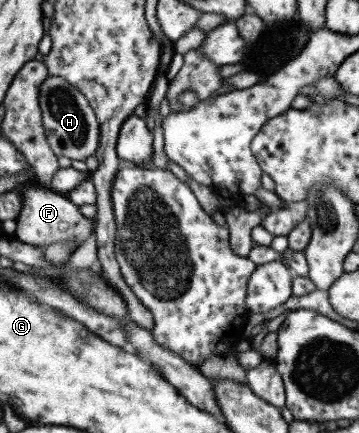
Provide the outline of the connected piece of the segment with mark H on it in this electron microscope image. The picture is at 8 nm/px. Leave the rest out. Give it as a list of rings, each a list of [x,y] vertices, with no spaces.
[[[48,75],[39,85],[38,102],[43,133],[57,157],[63,155],[70,160],[85,161],[89,155],[95,155],[99,143],[98,123],[93,109],[76,87],[63,78]]]

